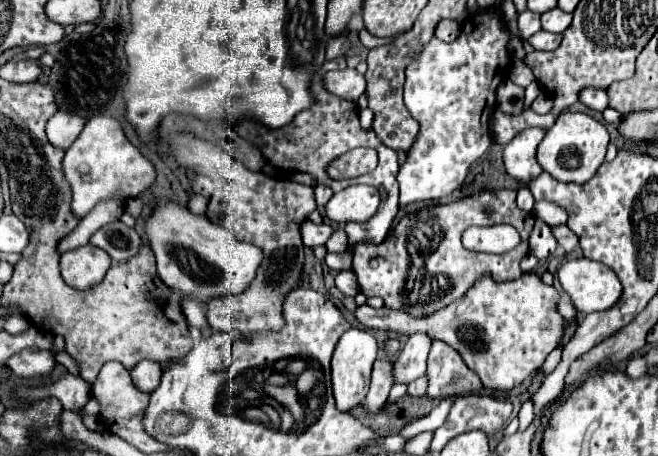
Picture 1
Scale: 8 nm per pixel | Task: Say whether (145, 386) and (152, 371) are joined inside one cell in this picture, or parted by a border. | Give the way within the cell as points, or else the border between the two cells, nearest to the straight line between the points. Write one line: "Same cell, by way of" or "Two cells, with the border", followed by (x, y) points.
Same cell, by way of (146, 380)

